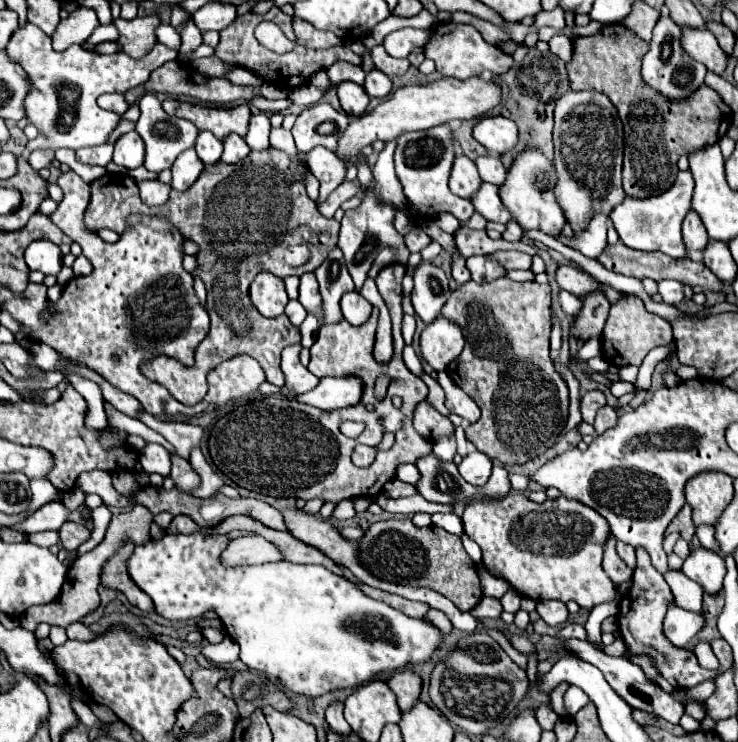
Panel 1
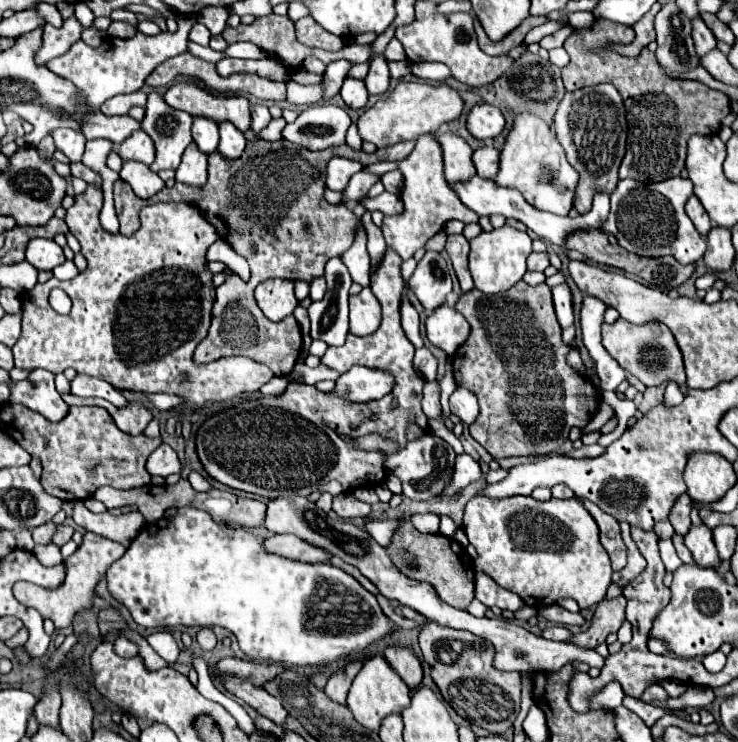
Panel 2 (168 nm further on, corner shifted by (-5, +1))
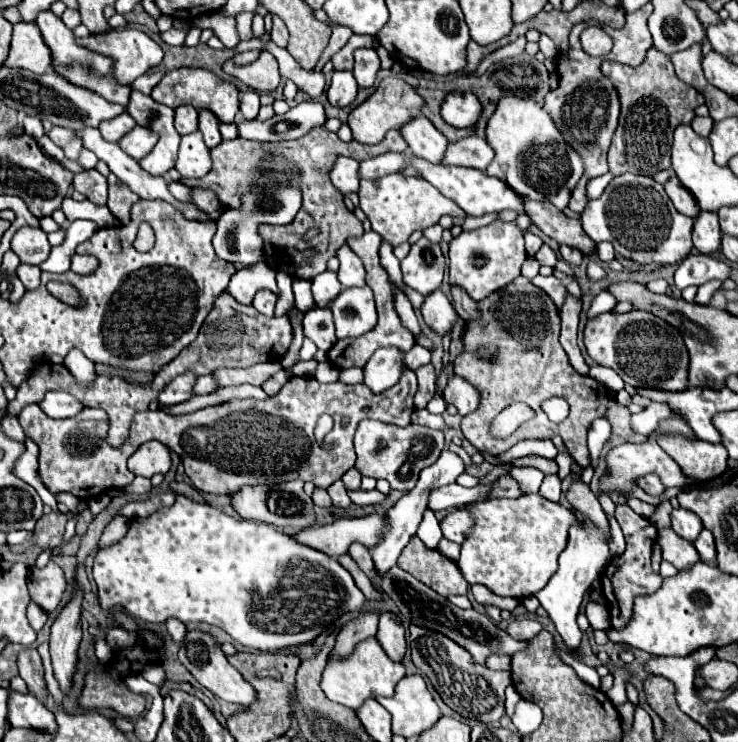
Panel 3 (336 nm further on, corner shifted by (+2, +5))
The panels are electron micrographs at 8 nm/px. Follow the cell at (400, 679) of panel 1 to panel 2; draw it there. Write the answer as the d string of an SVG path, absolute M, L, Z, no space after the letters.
M388 645L384 649L384 657L394 667L394 671L406 681L410 689L416 689L422 681L422 667L416 653L410 647L396 647Z

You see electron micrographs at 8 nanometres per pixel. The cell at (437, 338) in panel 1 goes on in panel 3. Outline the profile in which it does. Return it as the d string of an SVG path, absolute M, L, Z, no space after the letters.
M437 289L425 297L425 303L421 305L421 315L423 315L425 323L441 337L451 333L451 327L459 319L457 311L453 309L451 301L441 293L441 289Z

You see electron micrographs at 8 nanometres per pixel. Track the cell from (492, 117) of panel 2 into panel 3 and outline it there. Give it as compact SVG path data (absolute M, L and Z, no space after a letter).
M453 91L445 97L445 101L441 105L443 119L457 129L473 127L479 121L481 111L483 111L483 107L471 91L465 91L465 93Z

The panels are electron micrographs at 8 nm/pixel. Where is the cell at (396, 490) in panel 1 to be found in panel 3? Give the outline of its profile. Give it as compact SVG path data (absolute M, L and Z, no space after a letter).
M376 489L371 491L351 491L349 497L357 505L377 505L377 503L383 503L383 499L385 499L385 495Z

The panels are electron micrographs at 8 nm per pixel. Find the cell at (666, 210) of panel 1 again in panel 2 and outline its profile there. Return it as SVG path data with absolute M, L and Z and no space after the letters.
M682 177L666 179L660 183L646 183L646 185L636 179L622 179L618 181L614 193L610 195L610 215L606 217L606 223L602 223L600 231L614 235L620 247L640 257L658 259L672 255L676 261L684 265L696 263L704 257L706 241L696 231L696 227L692 225L692 221L684 211L684 203L688 201L690 195L692 195L692 183L690 179Z

